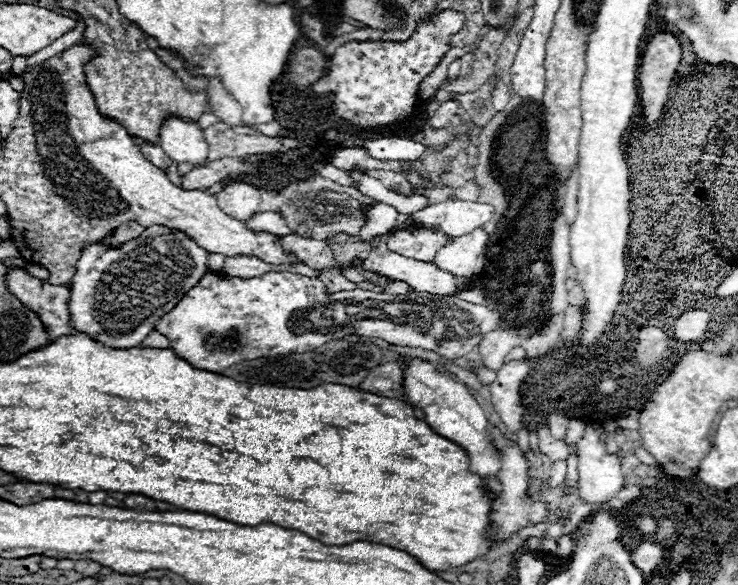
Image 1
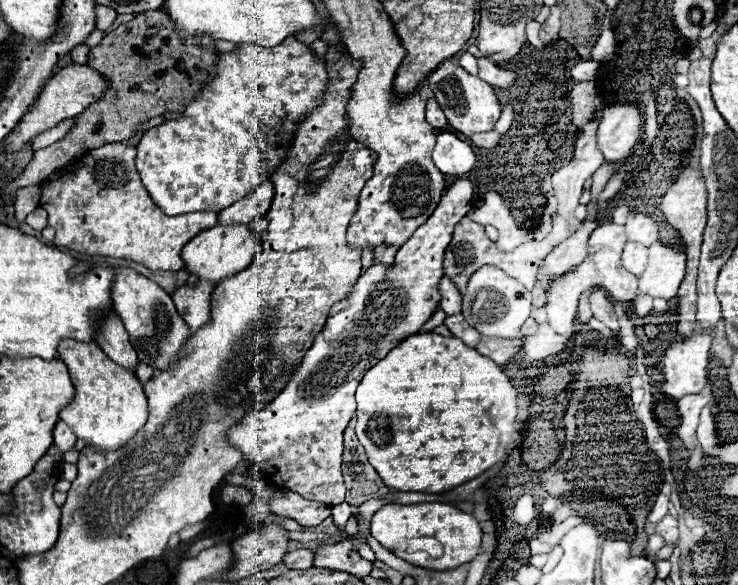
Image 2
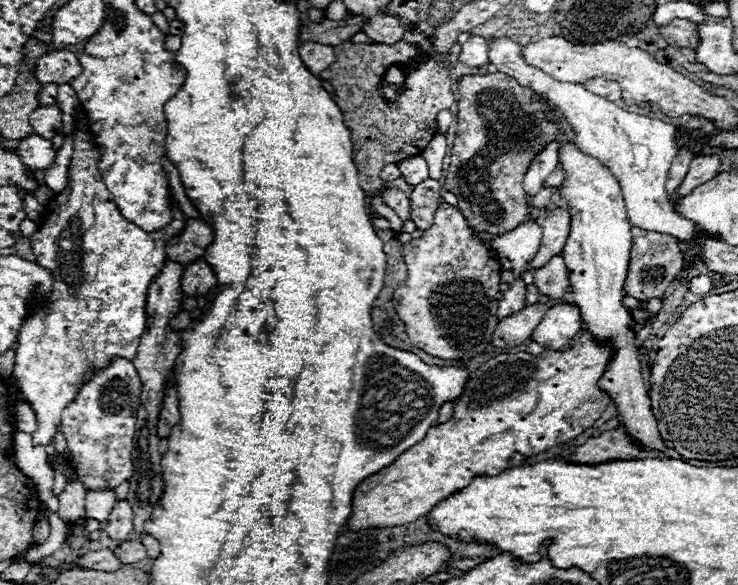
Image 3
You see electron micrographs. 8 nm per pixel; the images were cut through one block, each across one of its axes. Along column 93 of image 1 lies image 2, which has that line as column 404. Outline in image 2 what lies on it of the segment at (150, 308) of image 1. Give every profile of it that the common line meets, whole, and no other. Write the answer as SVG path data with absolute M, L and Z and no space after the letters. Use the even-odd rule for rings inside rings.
M466 178L456 180L446 190L438 208L426 220L426 224L422 224L412 234L412 238L408 238L406 244L398 250L394 264L384 266L374 262L354 284L350 298L332 306L328 322L324 324L322 332L316 336L312 348L306 352L302 364L294 372L294 378L290 380L290 384L286 384L282 394L278 394L278 398L274 398L270 406L248 414L242 420L242 424L230 430L228 434L230 444L234 444L234 448L238 448L248 462L264 462L266 466L274 466L274 470L282 480L280 484L284 488L298 492L308 500L322 502L328 506L336 506L344 500L346 488L344 488L340 466L342 466L342 450L344 450L344 430L352 420L352 416L356 414L356 400L354 400L356 386L362 380L362 374L366 374L366 370L374 366L374 362L384 358L388 350L392 350L398 342L416 334L420 326L438 308L440 304L438 282L442 278L442 258L444 258L446 246L450 244L454 226L472 210L472 204L470 204L472 196L474 196L472 182Z

